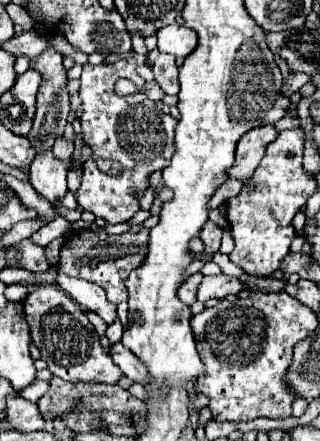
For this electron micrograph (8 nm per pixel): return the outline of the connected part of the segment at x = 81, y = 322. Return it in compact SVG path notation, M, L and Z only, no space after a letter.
M45 285L27 295L27 323L31 325L31 341L41 351L41 359L47 361L49 371L65 381L93 381L93 383L117 383L123 375L121 369L101 351L99 335L89 323L85 311L55 285Z

